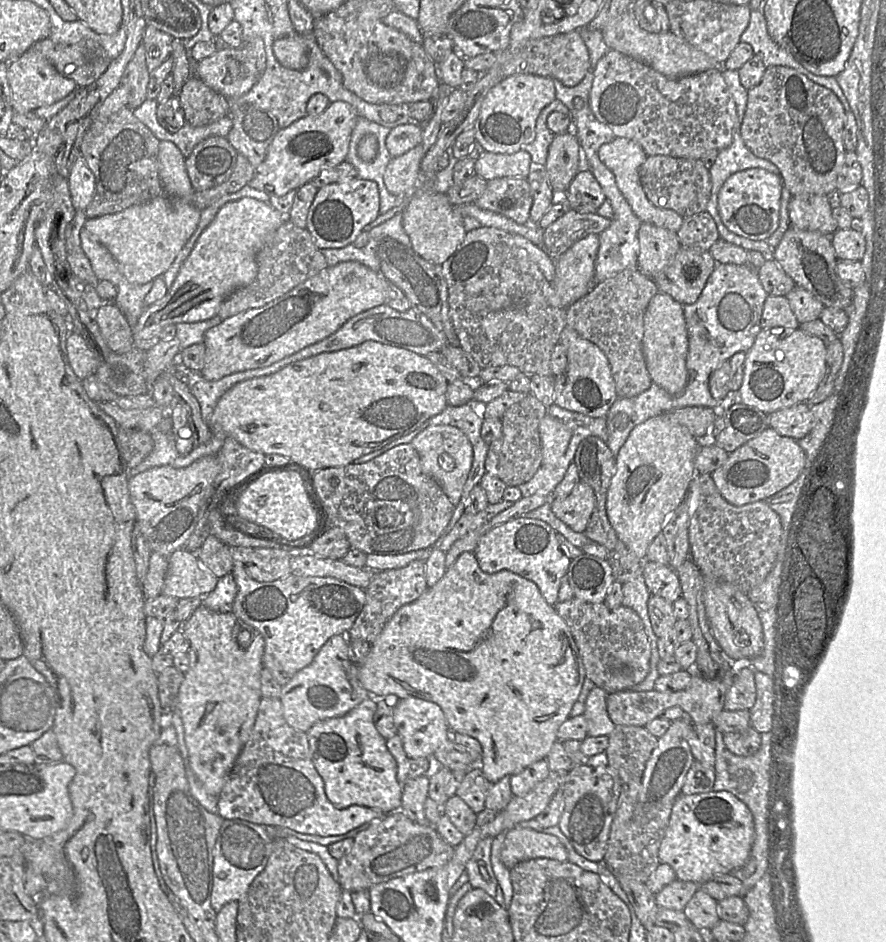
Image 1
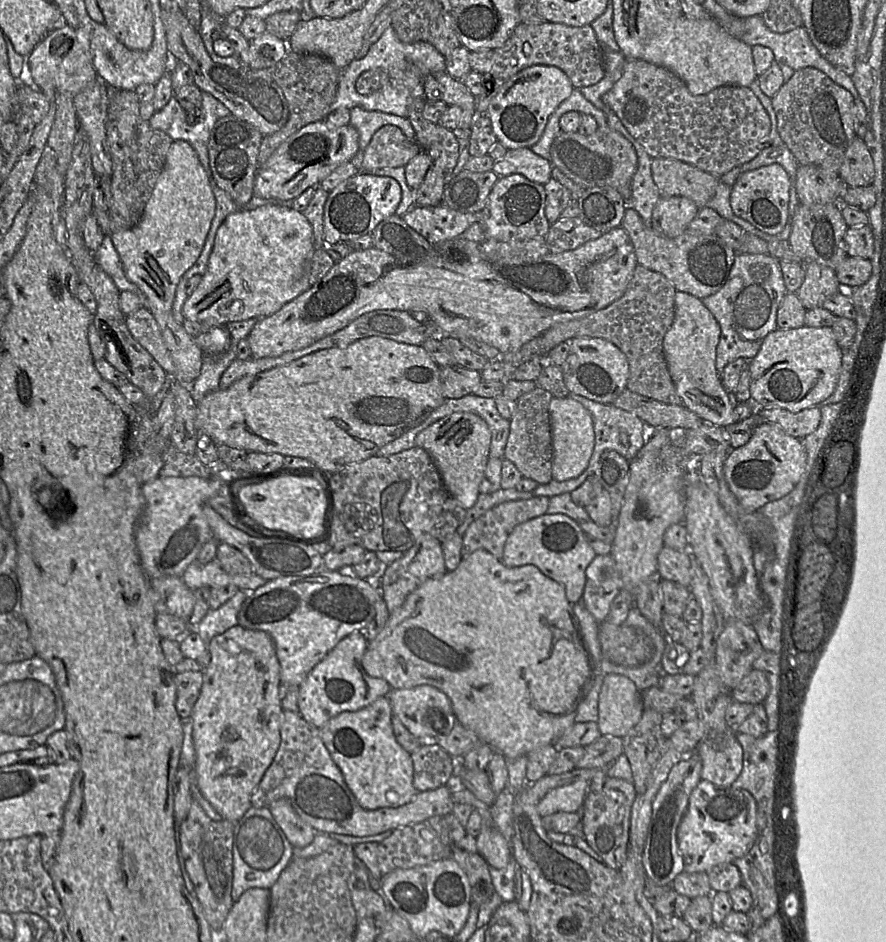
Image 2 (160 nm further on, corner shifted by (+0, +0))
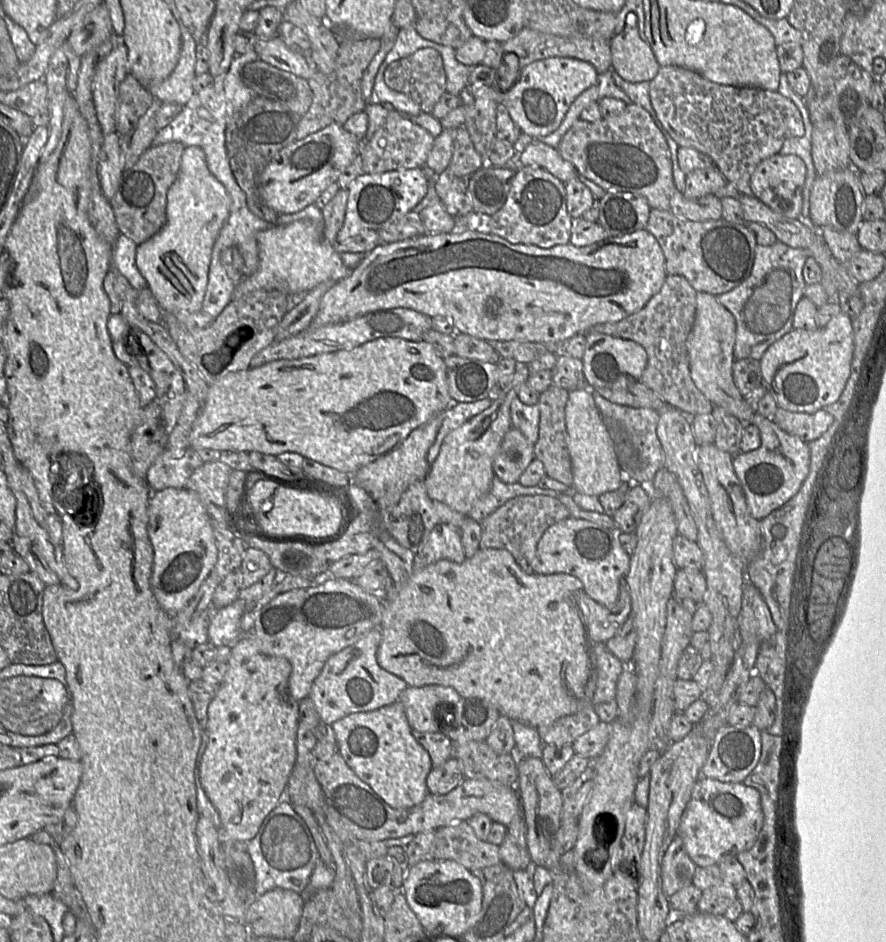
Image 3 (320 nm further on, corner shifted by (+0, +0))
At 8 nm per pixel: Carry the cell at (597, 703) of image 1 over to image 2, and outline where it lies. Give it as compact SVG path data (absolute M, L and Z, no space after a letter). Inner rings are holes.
M617 674L604 677L596 722L601 736L623 738L640 721L643 712L641 691L629 678Z

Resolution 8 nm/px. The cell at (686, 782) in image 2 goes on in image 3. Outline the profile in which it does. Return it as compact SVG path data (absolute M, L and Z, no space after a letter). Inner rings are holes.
M675 835L661 860L662 890L670 897L691 883L697 866L687 855L682 839Z

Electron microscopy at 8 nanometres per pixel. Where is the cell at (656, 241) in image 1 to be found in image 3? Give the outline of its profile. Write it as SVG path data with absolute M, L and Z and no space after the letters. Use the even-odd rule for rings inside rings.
M713 165L712 167L685 174L682 194L687 199L698 199L708 194L714 194L726 184L727 181L723 174Z

